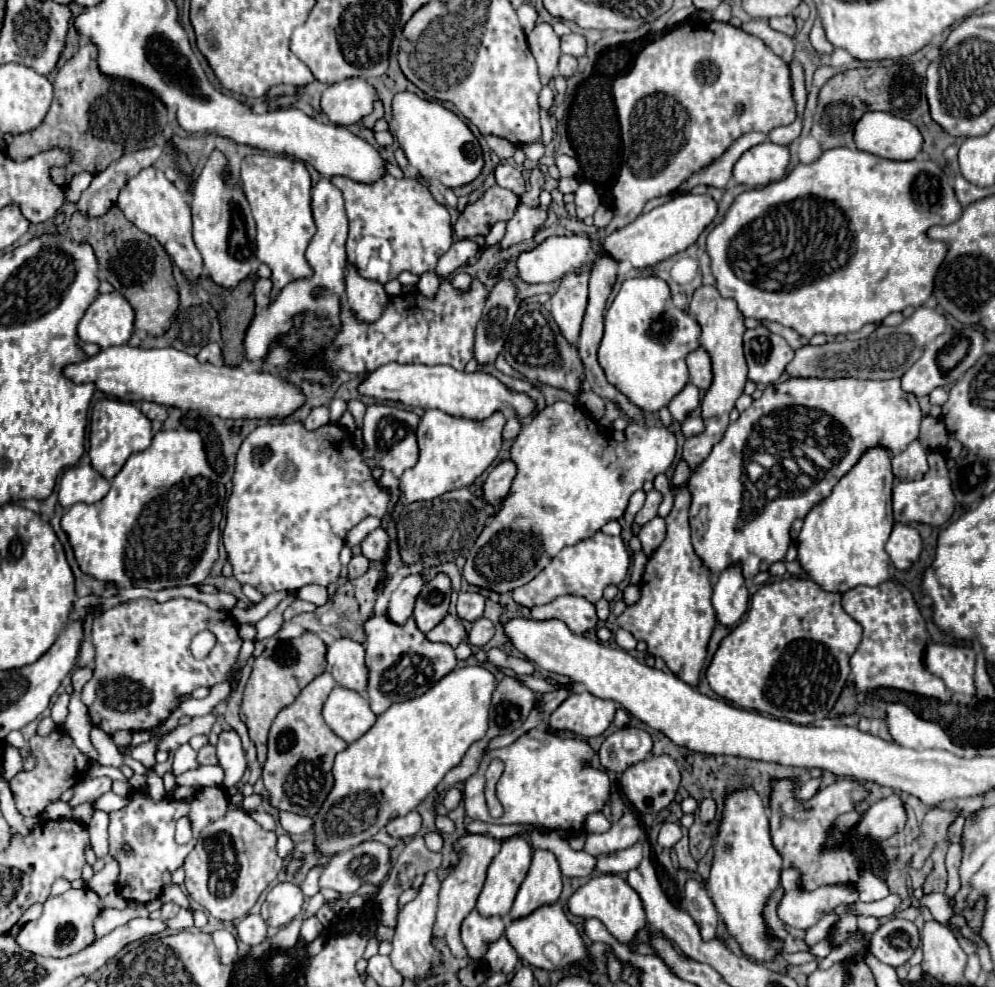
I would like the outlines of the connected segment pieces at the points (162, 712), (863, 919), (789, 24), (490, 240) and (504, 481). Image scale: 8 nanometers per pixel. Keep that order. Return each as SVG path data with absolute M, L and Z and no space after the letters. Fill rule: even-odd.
M139 598L113 606L93 620L91 642L95 644L95 668L91 680L81 690L81 698L83 704L89 708L93 726L105 730L107 734L113 734L115 730L135 732L135 730L151 730L159 726L169 716L175 698L179 694L189 694L199 686L211 688L217 682L225 680L241 648L241 638L237 636L237 622L233 620L231 612L211 610L203 602L195 602L187 598L173 598L165 604ZM201 630L211 630L217 636L217 644L207 658L197 660L191 656L189 644L193 636Z
M859 916L857 917L857 926L859 929L874 933L880 926L879 919L873 916Z
M783 16L783 18L769 18L767 20L767 24L773 28L773 30L777 30L777 32L783 32L783 34L787 34L787 36L793 36L795 34L795 20L793 20L793 16Z
M497 222L497 224L491 228L491 232L485 236L485 244L487 244L487 246L497 244L497 242L503 238L503 234L505 234L505 222Z
M503 460L499 462L487 476L485 484L483 484L483 494L487 494L487 498L491 498L491 502L495 502L495 498L503 498L507 496L511 482L517 474L517 466L513 460Z

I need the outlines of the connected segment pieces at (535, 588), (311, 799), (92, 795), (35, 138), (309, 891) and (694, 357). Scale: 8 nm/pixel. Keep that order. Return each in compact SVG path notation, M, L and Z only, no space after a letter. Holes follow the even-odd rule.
M597 532L591 538L585 538L573 546L563 548L531 582L513 590L513 600L517 606L533 608L533 606L547 604L559 596L573 594L573 596L583 596L595 604L603 596L605 586L609 584L617 586L625 580L629 562L631 556L621 536L607 536L603 532Z
M323 672L313 682L309 682L301 690L297 700L287 708L283 708L273 720L273 726L269 732L269 754L263 764L263 784L267 790L269 804L277 810L315 818L327 794L333 788L333 774L331 774L333 758L337 752L345 750L347 744L339 736L335 736L333 730L325 724L321 710L329 692L335 686L337 684L331 678L331 674ZM281 738L289 738L291 742L289 748L279 750Z
M101 776L101 778L83 778L81 782L75 784L75 796L73 800L69 802L71 808L81 804L81 802L93 802L97 800L99 796L103 796L105 792L111 790L111 778L107 776Z
M85 40L75 56L57 72L53 80L55 98L45 120L31 132L13 136L7 152L13 160L27 160L51 148L69 152L69 164L51 168L55 184L69 184L79 172L99 174L123 154L155 146L157 138L157 96L137 82L105 76L97 66L97 46Z
M319 866L319 868L313 868L313 870L307 874L307 878L303 880L301 890L303 890L305 898L311 898L311 896L315 896L315 894L319 892L319 874L321 874L321 866Z
M697 348L687 356L687 368L689 368L689 380L697 388L707 390L707 386L711 386L711 360L703 348Z

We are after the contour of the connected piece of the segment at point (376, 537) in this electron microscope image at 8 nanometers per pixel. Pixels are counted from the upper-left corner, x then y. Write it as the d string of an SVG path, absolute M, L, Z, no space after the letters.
M377 528L373 530L371 534L367 534L367 538L361 542L361 550L363 550L363 556L369 558L369 560L375 560L377 564L383 564L385 560L385 554L387 554L387 534L383 528Z

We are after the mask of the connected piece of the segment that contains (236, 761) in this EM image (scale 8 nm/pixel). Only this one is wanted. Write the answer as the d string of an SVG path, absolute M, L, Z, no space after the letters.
M223 730L219 734L217 740L217 758L221 768L225 770L225 780L223 780L223 788L229 790L231 786L235 786L245 768L247 768L247 760L245 760L245 750L241 746L241 738L235 730Z

